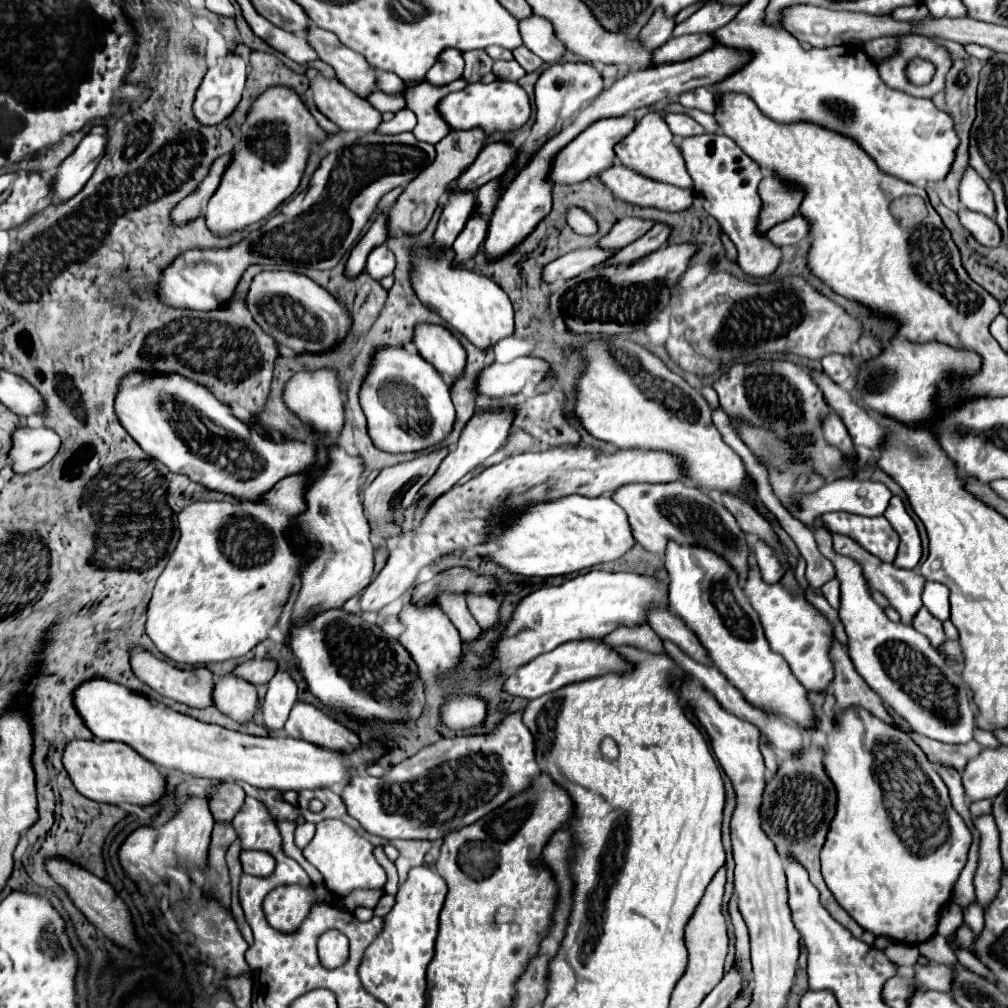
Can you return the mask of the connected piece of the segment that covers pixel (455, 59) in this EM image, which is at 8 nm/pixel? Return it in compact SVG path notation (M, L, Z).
M446 49L444 53L440 53L436 65L426 73L426 81L430 85L442 87L442 85L448 85L448 83L460 79L462 71L464 71L462 53L456 49Z

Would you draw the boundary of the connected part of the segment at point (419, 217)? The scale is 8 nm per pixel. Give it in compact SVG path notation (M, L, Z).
M478 127L478 129L468 129L468 131L450 131L438 145L436 145L436 159L430 167L426 167L406 189L404 193L400 195L400 199L394 203L394 209L390 211L390 235L394 229L402 229L404 233L420 233L424 231L424 227L428 225L436 205L438 205L438 197L442 197L452 181L456 181L472 163L474 159L478 157L478 153L482 151L484 147L484 139L486 139L486 133Z

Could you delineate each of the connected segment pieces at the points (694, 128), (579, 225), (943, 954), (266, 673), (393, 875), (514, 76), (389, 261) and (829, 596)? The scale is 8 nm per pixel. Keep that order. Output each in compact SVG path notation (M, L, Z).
M668 113L666 117L666 123L670 127L670 131L676 135L676 137L694 137L694 135L700 135L704 133L704 129L688 115L678 115L678 113Z
M568 207L566 209L566 221L568 221L570 229L578 235L596 235L598 233L596 219L580 207Z
M939 934L930 937L930 939L924 941L924 943L920 943L918 949L920 949L920 955L928 955L928 957L942 959L942 961L938 961L938 963L942 963L942 965L956 965L956 963L958 963L956 953L950 949L947 940Z
M248 659L240 663L234 671L238 677L244 677L250 683L268 683L278 669L278 663L274 659Z
M376 847L376 849L374 849L374 855L376 855L378 863L384 867L386 875L388 875L388 881L386 881L386 885L384 885L384 893L394 895L394 893L398 891L398 873L396 873L396 867L394 867L394 863L386 857L386 853L384 853L382 847Z
M512 59L512 61L494 61L494 69L492 73L500 79L500 81L518 81L520 77L526 75L526 71Z
M380 245L380 247L376 247L376 249L368 255L366 273L368 273L372 279L380 281L382 277L392 275L394 265L396 265L394 253L388 249L388 245Z
M832 579L832 581L828 581L828 583L824 583L822 585L822 595L826 597L826 601L836 601L836 603L840 603L840 587L838 587L840 583L836 581L836 579Z

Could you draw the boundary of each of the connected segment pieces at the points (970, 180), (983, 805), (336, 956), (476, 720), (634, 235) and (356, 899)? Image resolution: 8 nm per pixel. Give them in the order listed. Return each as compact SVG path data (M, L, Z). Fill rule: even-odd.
M968 167L960 179L958 185L958 197L960 203L970 209L970 211L978 211L990 219L994 219L994 197L992 191L988 189L986 181L972 169Z
M988 799L976 801L970 805L971 815L976 818L983 814L990 813L992 809L992 802Z
M336 929L326 931L318 941L318 956L322 965L334 969L343 965L349 955L348 937Z
M450 695L446 705L442 707L442 721L458 731L458 729L474 729L482 725L482 719L486 717L486 701L472 695Z
M624 217L622 221L618 221L612 231L600 239L600 247L608 247L608 249L622 249L626 245L630 245L632 241L636 241L638 237L642 237L644 233L648 233L654 227L654 221L648 219L640 219L640 217Z
M358 889L356 893L350 893L350 895L344 899L344 907L346 907L348 911L354 911L356 907L374 909L380 897L382 897L382 891L364 891L364 889Z

